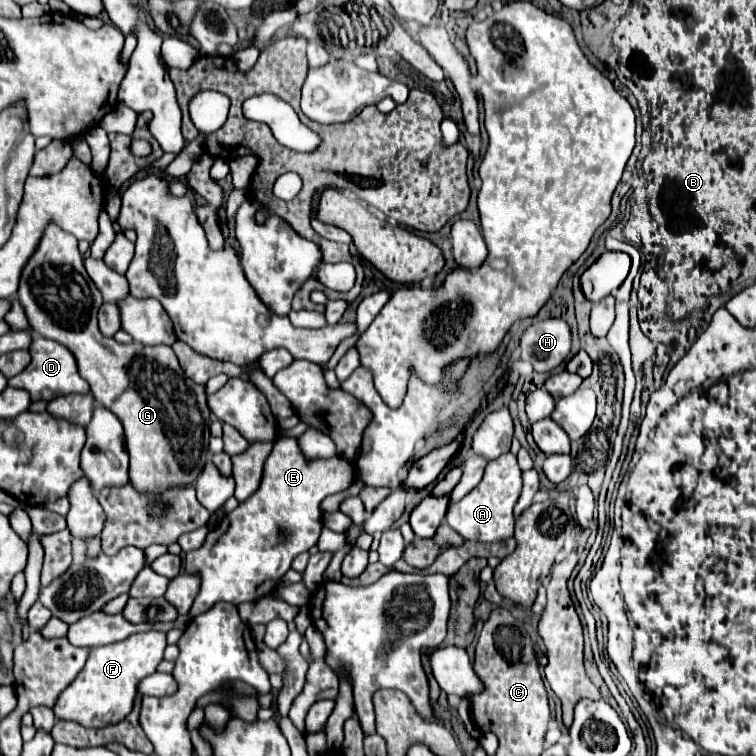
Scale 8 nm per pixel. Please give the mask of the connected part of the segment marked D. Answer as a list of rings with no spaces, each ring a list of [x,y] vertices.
[[[33,332],[29,354],[31,354],[31,364],[23,372],[19,372],[15,378],[11,378],[9,386],[27,390],[31,394],[33,402],[37,402],[37,400],[51,402],[53,398],[59,398],[65,394],[89,394],[89,382],[79,376],[75,358],[65,346],[61,346],[53,340],[41,338],[37,332]]]

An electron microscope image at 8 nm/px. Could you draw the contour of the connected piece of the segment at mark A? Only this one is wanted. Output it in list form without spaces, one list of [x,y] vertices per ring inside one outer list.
[[[507,452],[487,464],[483,480],[471,490],[471,494],[463,496],[459,502],[447,508],[445,520],[465,540],[501,542],[513,536],[513,526],[515,526],[513,506],[519,494],[521,494],[521,470],[517,466],[517,458],[511,452]]]

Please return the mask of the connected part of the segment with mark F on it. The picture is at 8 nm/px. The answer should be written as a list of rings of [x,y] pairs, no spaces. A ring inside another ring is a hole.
[[[141,632],[115,642],[113,646],[93,648],[85,668],[77,678],[59,694],[53,712],[61,720],[73,720],[85,728],[103,728],[105,724],[121,722],[133,708],[137,696],[137,682],[155,672],[163,660],[165,650],[163,632]]]

